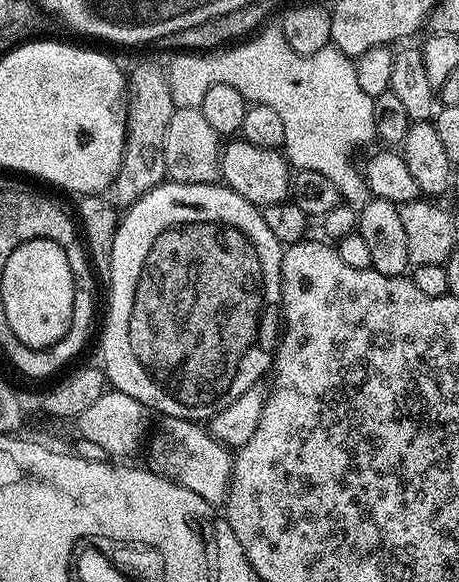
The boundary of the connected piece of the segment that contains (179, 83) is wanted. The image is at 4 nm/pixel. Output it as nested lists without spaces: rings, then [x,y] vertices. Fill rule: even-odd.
[[[262,30],[244,41],[234,42],[224,49],[202,50],[200,53],[177,53],[164,68],[165,80],[171,91],[174,108],[200,108],[203,93],[211,89],[211,85],[222,83],[231,85],[231,89],[239,89],[250,104],[268,105],[279,113],[283,121],[283,137],[285,146],[283,154],[297,171],[318,171],[339,189],[342,200],[351,207],[360,208],[366,202],[367,188],[365,176],[353,164],[353,147],[365,147],[377,139],[375,133],[375,113],[373,112],[373,96],[359,89],[359,81],[355,81],[353,72],[354,60],[345,55],[338,47],[332,45],[319,49],[310,55],[295,53],[287,45],[280,30]]]

